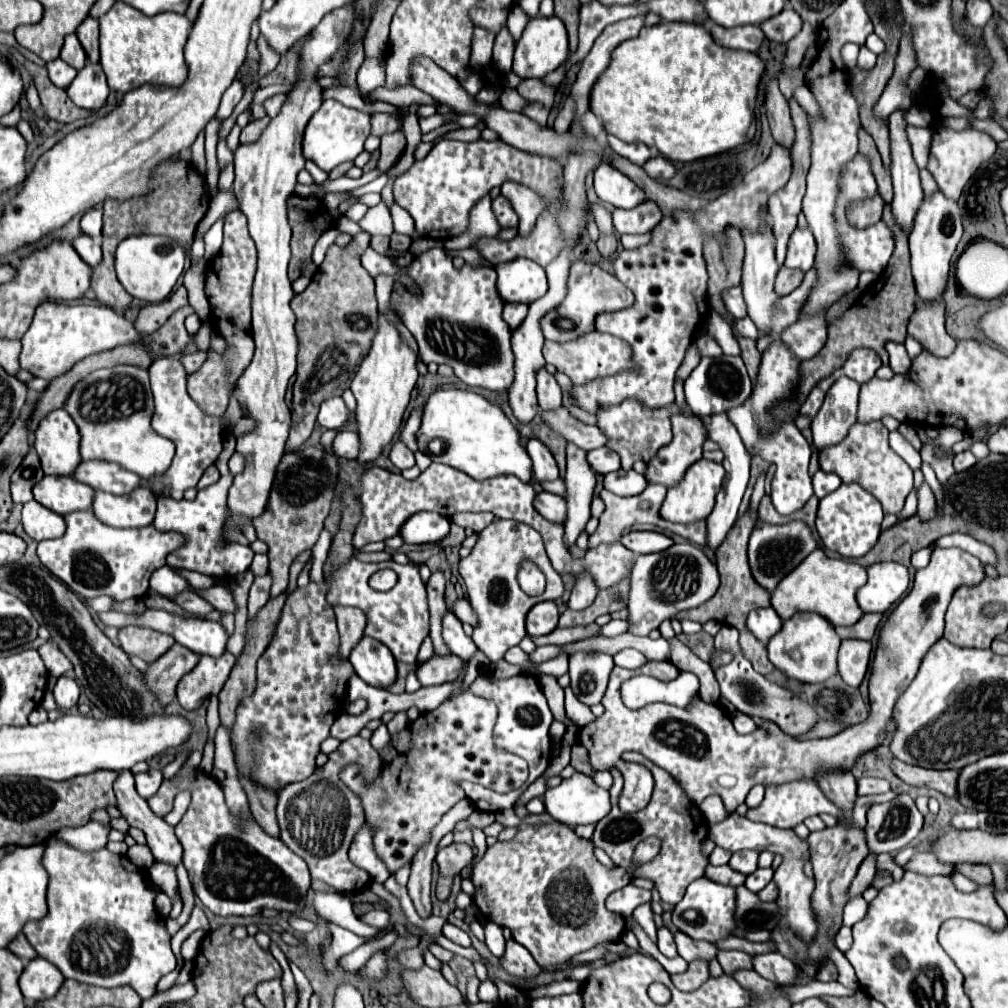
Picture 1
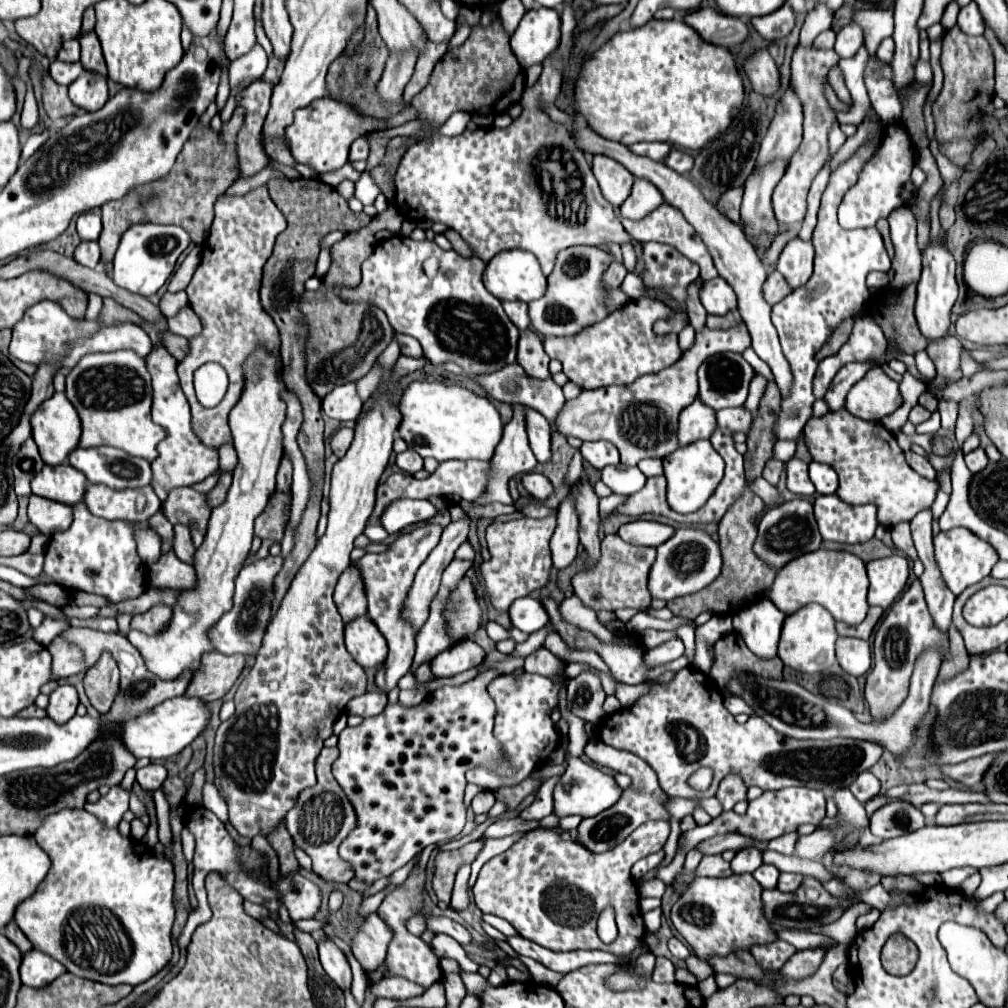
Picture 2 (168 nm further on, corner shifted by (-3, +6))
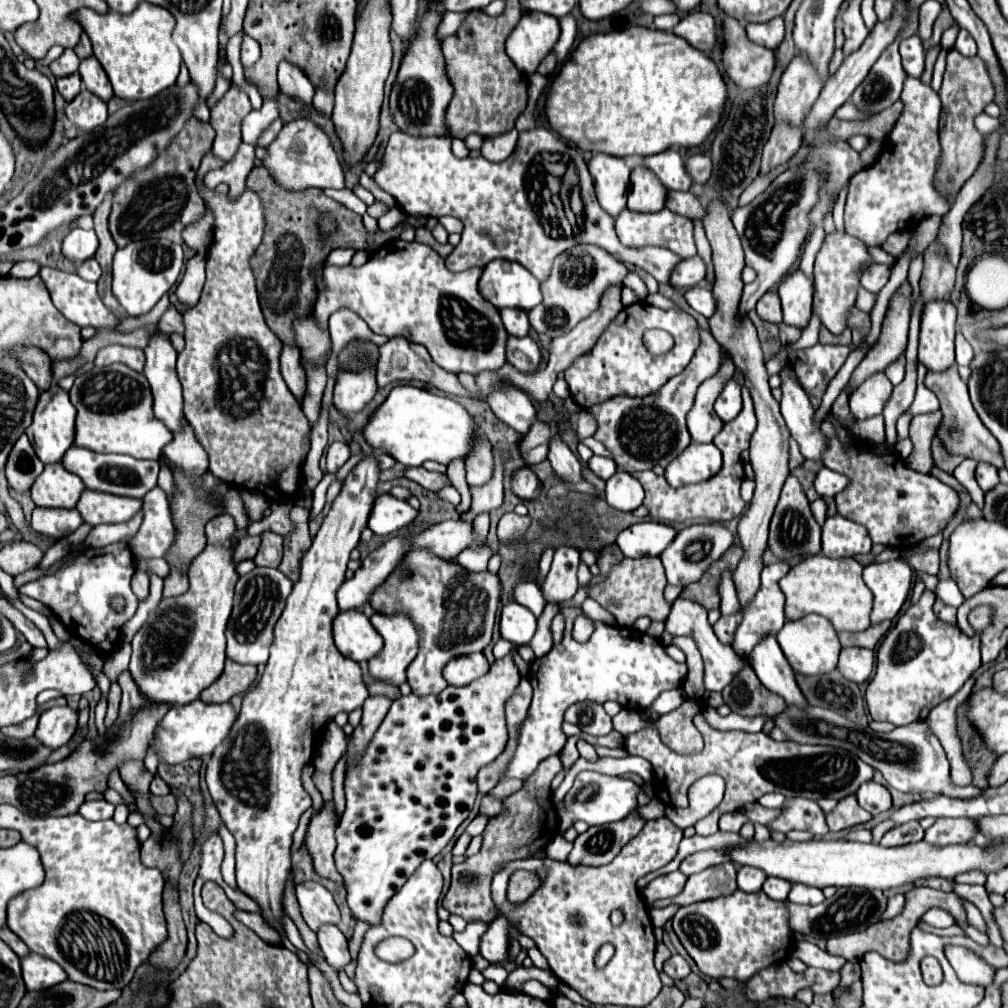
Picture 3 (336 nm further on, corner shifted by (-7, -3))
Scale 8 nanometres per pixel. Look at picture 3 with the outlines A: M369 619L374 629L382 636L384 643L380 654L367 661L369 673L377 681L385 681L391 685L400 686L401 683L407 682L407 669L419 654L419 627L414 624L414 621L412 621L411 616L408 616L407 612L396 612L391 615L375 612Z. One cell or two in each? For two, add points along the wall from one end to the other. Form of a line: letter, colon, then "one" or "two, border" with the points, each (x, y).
A: one

